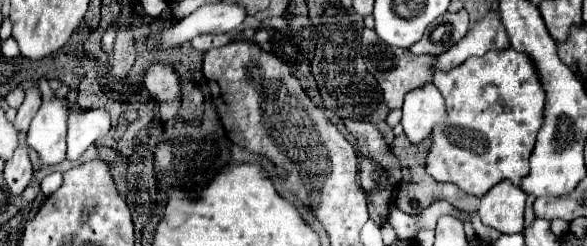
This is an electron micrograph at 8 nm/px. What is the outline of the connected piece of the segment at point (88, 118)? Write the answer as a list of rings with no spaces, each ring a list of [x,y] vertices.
[[[103,109],[95,111],[73,111],[68,114],[67,159],[79,159],[83,151],[95,143],[95,139],[103,137],[109,131],[109,115]]]

